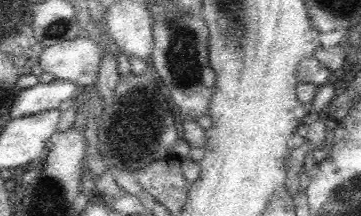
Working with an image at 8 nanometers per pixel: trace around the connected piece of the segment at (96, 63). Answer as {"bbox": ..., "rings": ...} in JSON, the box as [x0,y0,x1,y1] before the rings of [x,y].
{"bbox":[39,37,102,87],"rings":[[[88,37],[60,40],[55,45],[44,47],[39,54],[39,65],[45,73],[51,73],[55,80],[71,81],[79,87],[93,87],[102,60],[97,44]]]}

